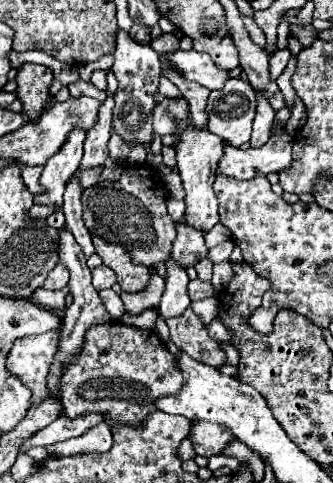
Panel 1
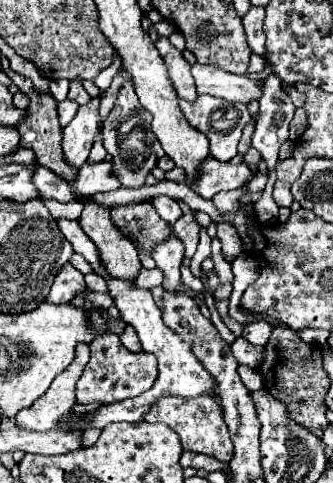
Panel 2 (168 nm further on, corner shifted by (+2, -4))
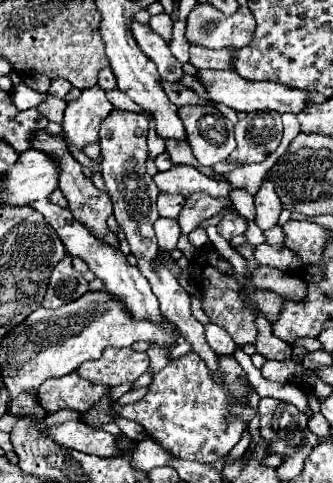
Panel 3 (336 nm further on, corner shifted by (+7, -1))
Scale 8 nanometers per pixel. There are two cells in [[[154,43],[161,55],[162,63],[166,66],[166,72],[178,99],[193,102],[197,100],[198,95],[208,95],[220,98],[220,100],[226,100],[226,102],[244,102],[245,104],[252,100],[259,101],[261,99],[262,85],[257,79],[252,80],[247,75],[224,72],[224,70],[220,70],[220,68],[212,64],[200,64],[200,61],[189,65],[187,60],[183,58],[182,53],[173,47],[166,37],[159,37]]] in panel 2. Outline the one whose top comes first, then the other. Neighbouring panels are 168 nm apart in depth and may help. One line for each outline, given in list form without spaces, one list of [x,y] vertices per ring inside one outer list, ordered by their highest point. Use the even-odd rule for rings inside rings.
[[[159,37],[154,43],[161,55],[162,63],[166,66],[166,72],[178,99],[185,99],[188,102],[197,100],[191,65],[183,58],[182,53],[173,47],[166,37]]]
[[[196,61],[191,65],[191,73],[196,84],[197,95],[208,95],[226,100],[226,102],[244,102],[245,104],[252,100],[259,101],[261,99],[261,82],[257,79],[249,79],[247,75],[224,72],[224,70],[220,70],[212,64],[200,64],[200,61]]]

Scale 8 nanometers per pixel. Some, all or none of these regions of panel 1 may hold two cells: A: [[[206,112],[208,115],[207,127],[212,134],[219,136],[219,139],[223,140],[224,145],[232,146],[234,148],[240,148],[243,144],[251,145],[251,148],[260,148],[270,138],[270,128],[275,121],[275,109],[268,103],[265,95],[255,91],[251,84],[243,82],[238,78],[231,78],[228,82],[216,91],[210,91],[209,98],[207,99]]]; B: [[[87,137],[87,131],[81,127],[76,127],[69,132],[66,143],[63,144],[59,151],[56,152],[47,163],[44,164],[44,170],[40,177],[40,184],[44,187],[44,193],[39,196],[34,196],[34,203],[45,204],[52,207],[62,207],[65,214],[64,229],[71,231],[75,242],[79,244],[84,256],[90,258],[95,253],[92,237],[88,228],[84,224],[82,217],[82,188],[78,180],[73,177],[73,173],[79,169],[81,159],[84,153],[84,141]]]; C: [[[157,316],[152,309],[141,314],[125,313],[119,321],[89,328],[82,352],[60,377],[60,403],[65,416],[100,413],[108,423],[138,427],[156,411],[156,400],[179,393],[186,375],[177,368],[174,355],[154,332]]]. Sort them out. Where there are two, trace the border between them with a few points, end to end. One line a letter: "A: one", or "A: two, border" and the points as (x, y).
A: two, border (256, 91), (255, 115), (251, 123), (249, 141)
B: two, border (72, 176), (65, 183), (62, 206)
C: two, border (118, 321), (138, 329), (153, 330)

